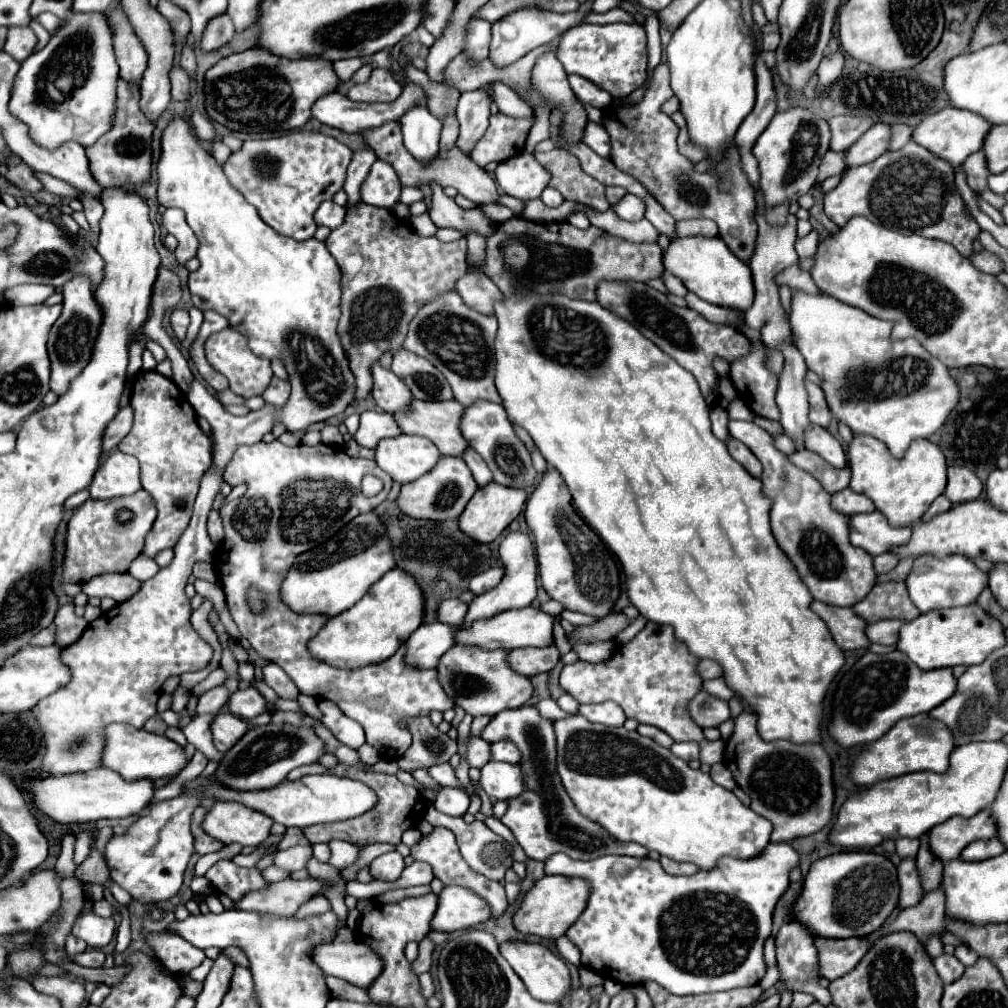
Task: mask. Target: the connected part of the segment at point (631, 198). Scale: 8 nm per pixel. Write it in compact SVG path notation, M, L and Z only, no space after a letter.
M625 195L613 209L625 221L639 221L645 217L645 201L637 195Z

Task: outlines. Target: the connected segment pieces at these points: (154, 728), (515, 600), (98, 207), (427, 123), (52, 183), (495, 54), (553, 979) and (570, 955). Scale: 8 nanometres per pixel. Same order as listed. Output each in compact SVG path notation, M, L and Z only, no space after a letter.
M155 715L155 717L151 717L147 723L145 723L145 727L143 727L145 731L149 731L149 733L155 733L155 735L163 735L165 733L165 729L167 729L167 725L161 721L161 717L159 715Z
M509 533L501 547L501 561L505 565L505 577L501 579L501 583L493 589L489 589L487 593L483 595L475 595L473 601L469 603L469 609L467 609L467 615L465 615L465 621L463 621L463 627L469 629L469 625L473 625L473 621L481 621L481 619L489 619L489 617L495 617L497 613L501 611L507 611L507 609L519 609L519 607L527 607L531 605L531 601L535 599L537 595L537 583L535 583L535 573L537 573L537 561L533 557L533 545L531 545L531 539L525 535L525 533Z
M83 193L81 203L83 203L83 207L85 207L83 211L85 211L85 217L87 217L87 221L89 221L91 231L97 233L97 231L99 231L99 221L101 221L101 217L103 217L103 205L101 205L101 201L99 201L97 197L91 197L89 193Z
M415 105L401 117L403 125L403 143L409 153L417 159L429 161L439 151L439 135L441 135L441 121L435 119L427 107Z
M35 172L36 176L42 181L44 189L60 197L80 198L79 191L73 186L61 181L48 174Z
M529 5L529 9L517 9L517 13L509 13L509 17L501 17L501 21L493 23L493 39L491 39L491 51L489 51L489 59L493 61L495 67L507 67L511 63L515 63L517 59L521 59L523 55L527 55L531 49L541 47L545 43L551 43L557 35L565 33L567 29L571 29L573 25L579 25L585 21L589 13L583 11L573 11L573 13L545 13L545 9L533 9L533 5Z
M507 941L507 943L501 943L501 955L509 961L513 971L521 977L521 981L525 983L533 999L543 1001L543 1003L559 1003L571 991L571 975L569 975L565 961L553 955L545 945Z
M567 937L557 939L557 949L559 949L559 953L565 961L569 961L573 965L579 965L579 949Z

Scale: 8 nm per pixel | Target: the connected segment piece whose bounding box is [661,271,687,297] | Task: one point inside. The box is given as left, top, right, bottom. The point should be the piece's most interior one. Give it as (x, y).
(673, 283)

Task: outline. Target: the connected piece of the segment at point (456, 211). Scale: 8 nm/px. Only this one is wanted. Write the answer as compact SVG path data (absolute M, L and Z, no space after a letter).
M439 185L433 187L433 205L429 209L429 217L437 227L451 227L461 231L465 237L469 233L477 233L481 237L489 237L497 231L497 221L485 215L481 207L475 209L461 209L453 199L449 199Z

